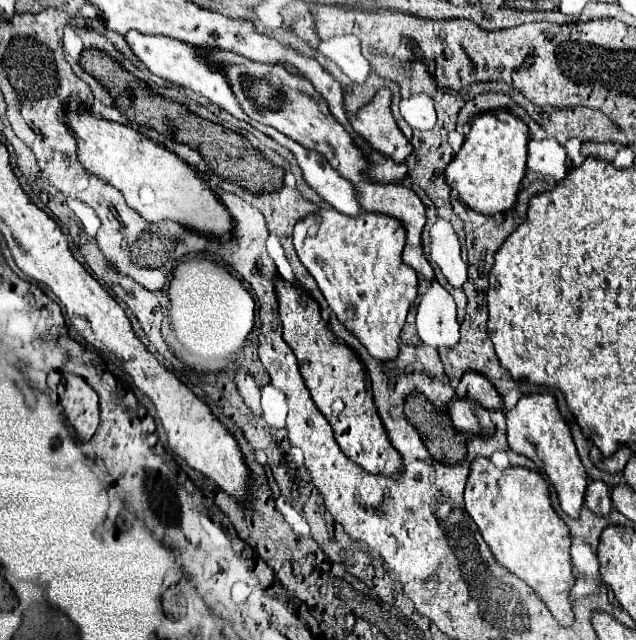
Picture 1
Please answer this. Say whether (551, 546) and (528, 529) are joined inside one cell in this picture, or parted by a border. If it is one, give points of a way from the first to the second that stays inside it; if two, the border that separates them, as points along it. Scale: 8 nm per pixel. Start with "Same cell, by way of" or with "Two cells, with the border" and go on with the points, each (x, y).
Same cell, by way of (549, 548)

